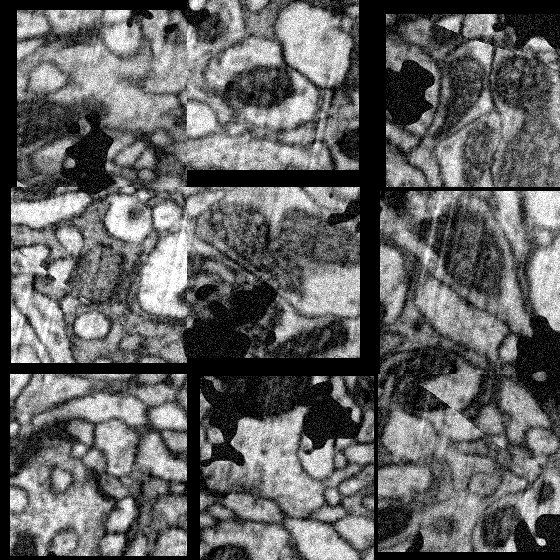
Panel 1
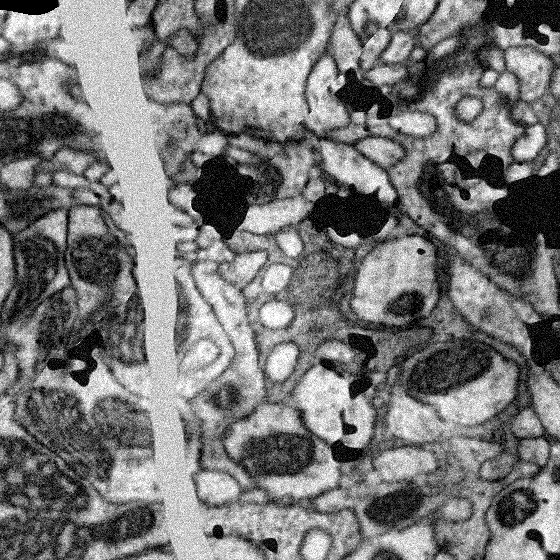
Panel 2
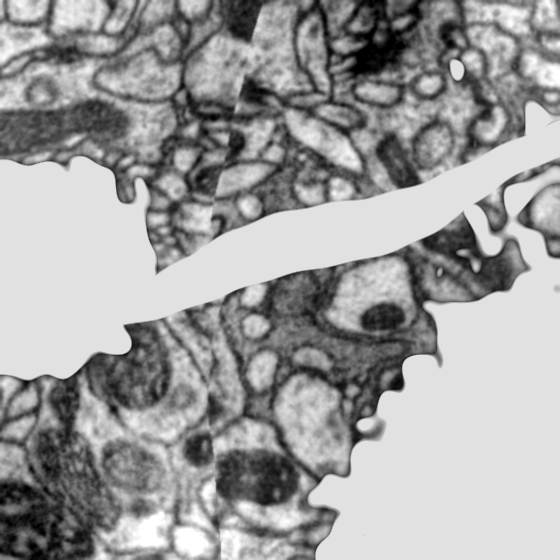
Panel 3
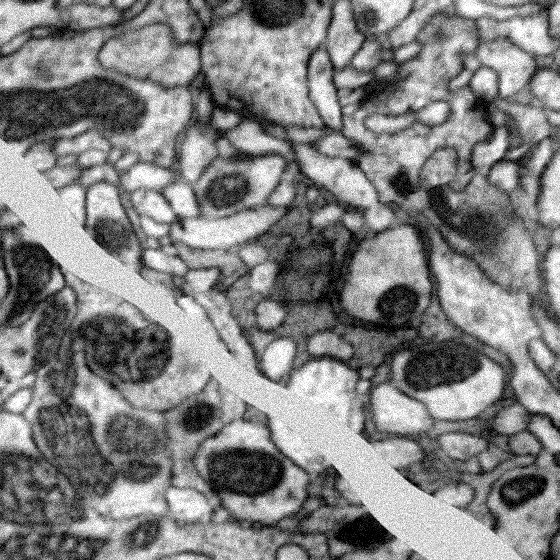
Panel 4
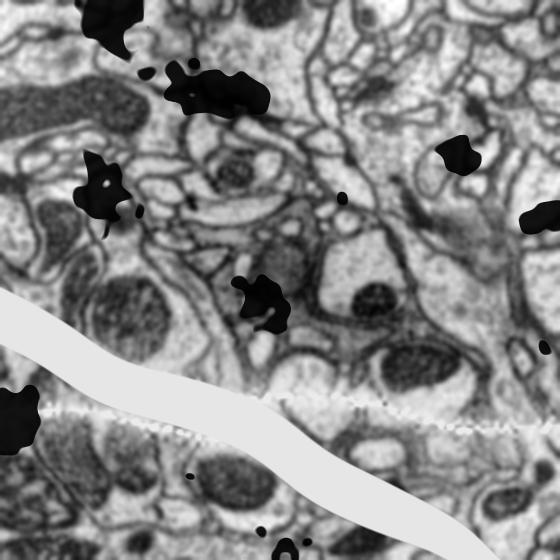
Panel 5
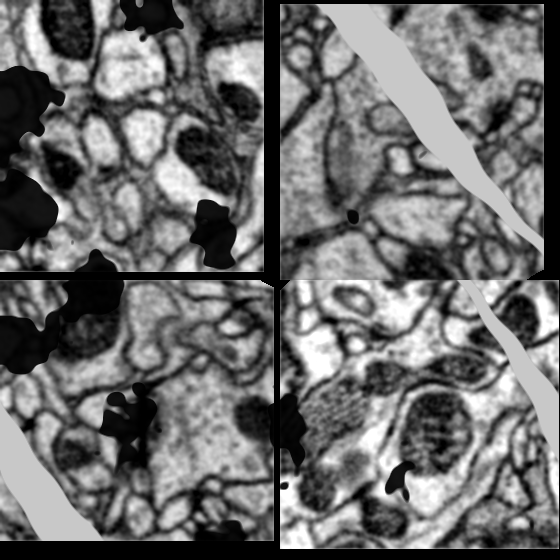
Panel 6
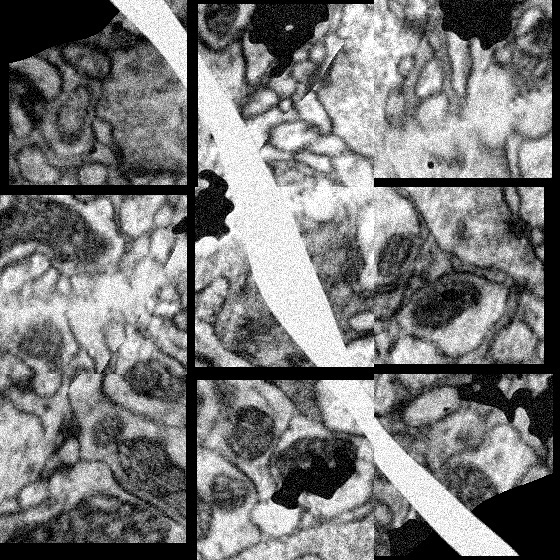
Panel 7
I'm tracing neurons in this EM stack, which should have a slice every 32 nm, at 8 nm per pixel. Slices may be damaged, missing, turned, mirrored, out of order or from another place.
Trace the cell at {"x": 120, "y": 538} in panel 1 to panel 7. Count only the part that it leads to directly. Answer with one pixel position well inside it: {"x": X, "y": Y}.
{"x": 434, "y": 109}

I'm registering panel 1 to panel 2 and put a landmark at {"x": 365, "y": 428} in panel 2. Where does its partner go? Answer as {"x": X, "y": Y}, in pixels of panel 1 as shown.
{"x": 338, "y": 61}

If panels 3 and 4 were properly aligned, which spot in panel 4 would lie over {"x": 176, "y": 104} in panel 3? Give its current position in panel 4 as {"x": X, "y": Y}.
{"x": 191, "y": 90}

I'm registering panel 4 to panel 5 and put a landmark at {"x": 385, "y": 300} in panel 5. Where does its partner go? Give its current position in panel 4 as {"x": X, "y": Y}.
{"x": 407, "y": 302}

